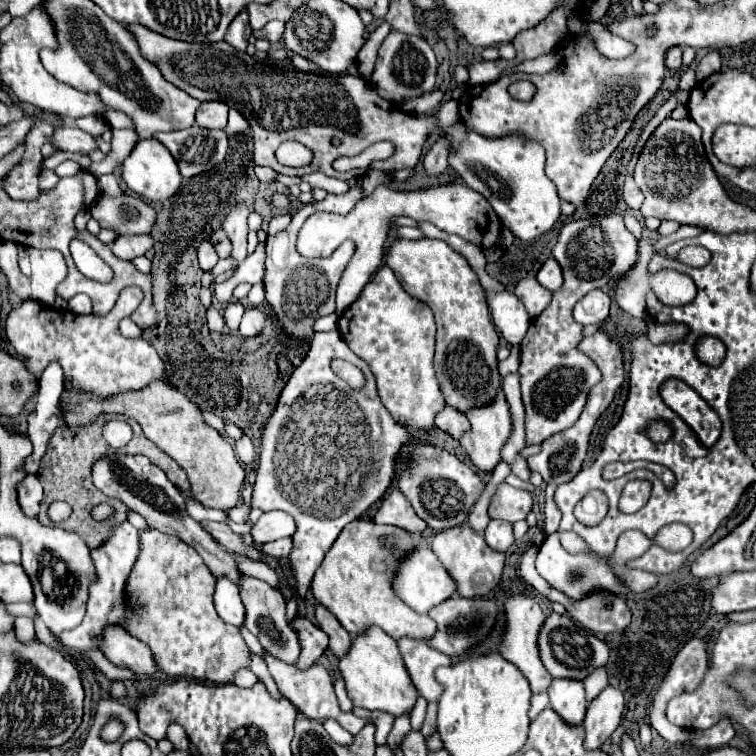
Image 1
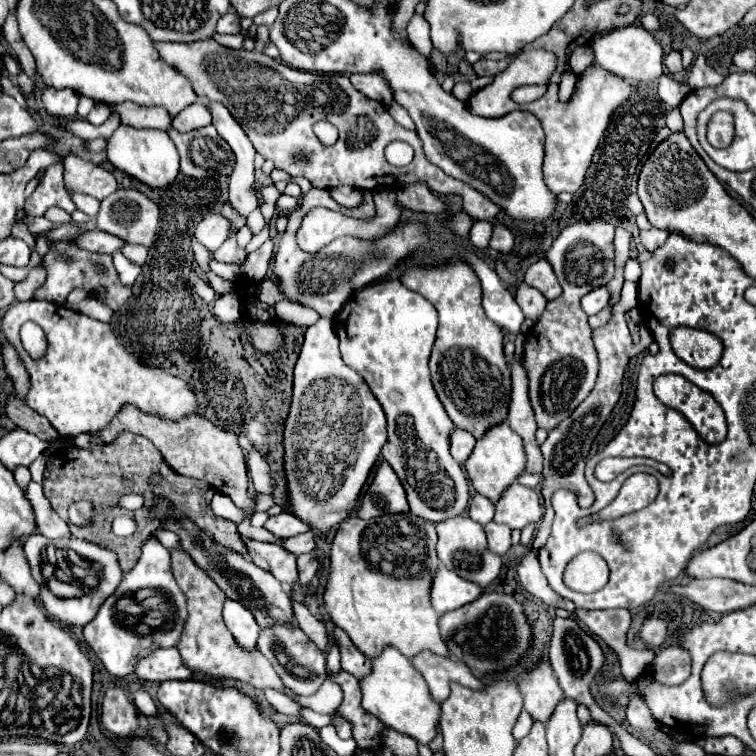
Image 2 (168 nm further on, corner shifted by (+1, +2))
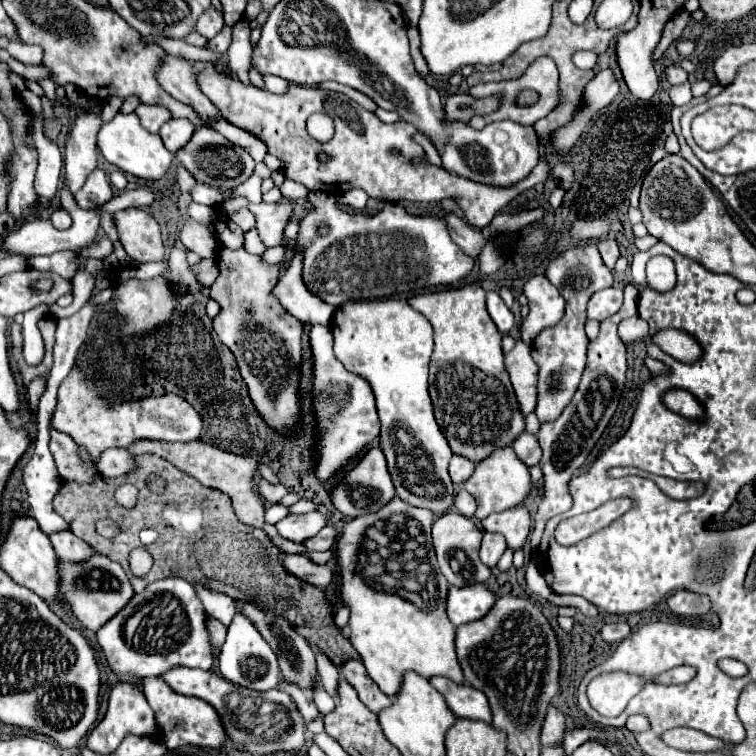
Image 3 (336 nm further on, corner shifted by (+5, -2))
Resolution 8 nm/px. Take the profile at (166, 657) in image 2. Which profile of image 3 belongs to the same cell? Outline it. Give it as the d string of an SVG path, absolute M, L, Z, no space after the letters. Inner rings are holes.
M172 667L160 675L176 693L194 695L198 699L208 701L216 707L222 717L222 723L230 735L230 741L238 749L246 749L254 755L274 753L274 751L296 751L304 745L304 719L296 711L296 705L286 693L276 689L270 691L254 691L248 687L240 687L224 677L214 675L212 671L194 669L194 667Z

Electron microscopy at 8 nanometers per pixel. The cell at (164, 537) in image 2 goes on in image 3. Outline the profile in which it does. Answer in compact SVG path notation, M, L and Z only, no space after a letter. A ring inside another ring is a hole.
M192 583L192 585L194 585L194 589L196 589L198 599L202 599L202 605L204 605L204 609L206 609L206 613L210 613L212 617L220 619L224 625L228 625L228 623L232 621L234 613L236 613L234 601L232 601L228 595L224 595L224 593L216 593L216 591L210 591L210 589L206 589L206 587L202 589L202 587L196 585L196 583Z

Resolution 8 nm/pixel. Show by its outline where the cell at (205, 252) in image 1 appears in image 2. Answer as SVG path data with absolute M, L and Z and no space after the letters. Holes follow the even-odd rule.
M208 213L196 225L196 239L206 249L216 251L228 239L228 235L232 231L234 231L234 227L232 227L232 223L226 217L222 217L220 213Z

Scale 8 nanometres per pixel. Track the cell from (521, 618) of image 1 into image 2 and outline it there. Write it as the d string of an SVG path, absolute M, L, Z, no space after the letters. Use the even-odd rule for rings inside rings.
M546 651L542 663L524 675L524 681L520 683L520 693L524 697L524 709L530 713L534 721L542 723L546 723L552 717L556 703L564 699L564 693L560 691L560 685L548 663Z

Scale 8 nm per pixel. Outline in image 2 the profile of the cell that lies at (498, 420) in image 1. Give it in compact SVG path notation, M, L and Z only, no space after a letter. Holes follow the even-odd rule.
M500 423L500 425L494 425L482 439L476 441L476 447L464 467L466 467L468 481L476 489L476 493L496 503L500 495L524 473L524 463L526 463L526 455L524 455L520 435L516 435L508 427L508 423Z

